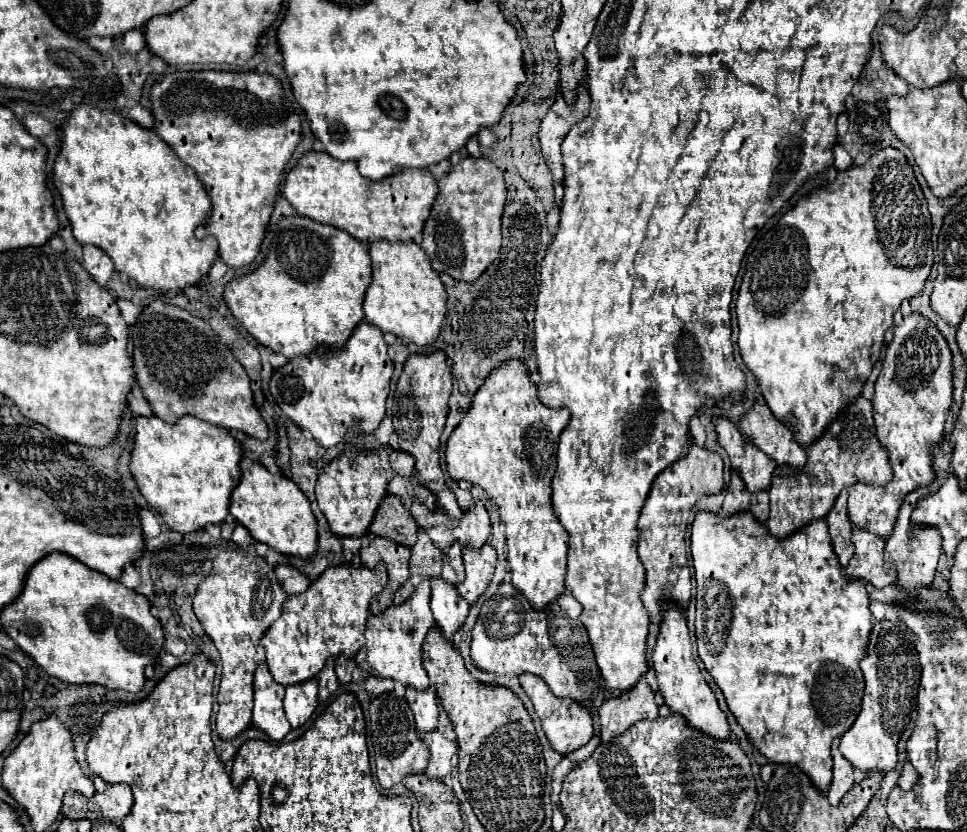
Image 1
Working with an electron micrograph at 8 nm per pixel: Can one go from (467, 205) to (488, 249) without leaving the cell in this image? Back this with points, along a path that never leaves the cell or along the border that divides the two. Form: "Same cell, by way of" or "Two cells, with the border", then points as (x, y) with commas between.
Same cell, by way of (479, 217)

